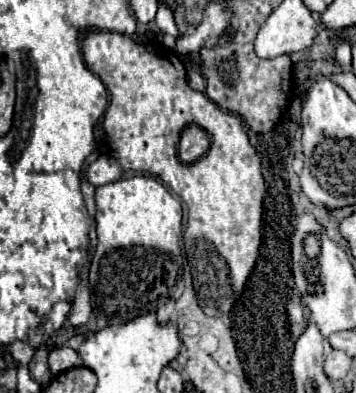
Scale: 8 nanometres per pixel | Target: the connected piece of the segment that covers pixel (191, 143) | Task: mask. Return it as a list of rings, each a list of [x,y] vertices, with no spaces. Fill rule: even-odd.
[[[188,126],[182,132],[180,146],[178,146],[178,156],[180,156],[182,162],[188,164],[188,162],[198,160],[208,148],[210,148],[210,142],[208,142],[206,132],[198,126]]]

